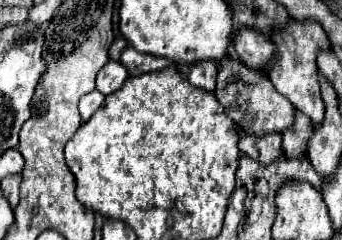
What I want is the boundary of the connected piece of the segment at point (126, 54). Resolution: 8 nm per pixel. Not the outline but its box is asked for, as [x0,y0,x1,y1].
[121,46,175,76]

